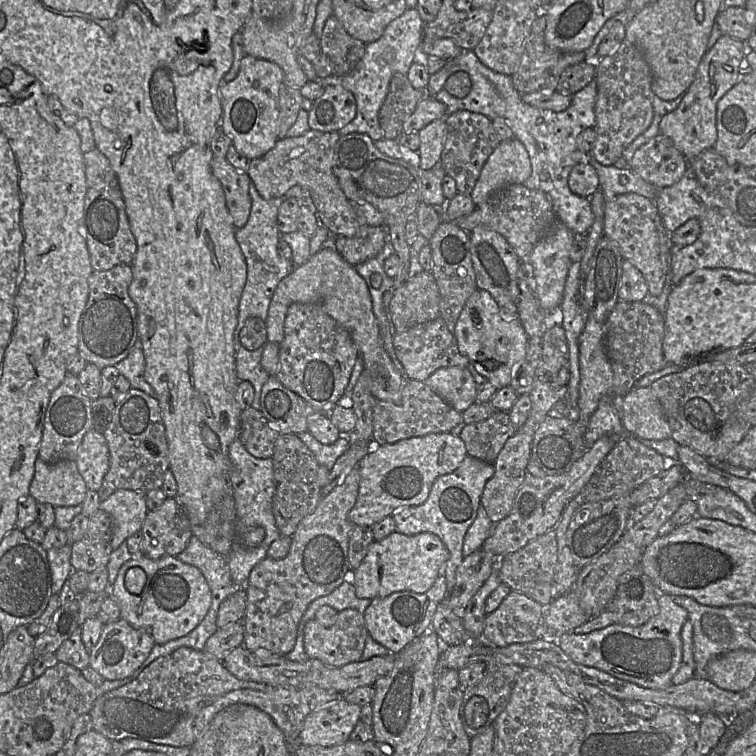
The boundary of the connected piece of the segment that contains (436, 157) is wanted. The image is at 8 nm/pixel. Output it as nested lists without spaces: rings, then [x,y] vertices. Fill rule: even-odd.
[[[437,119],[418,131],[420,146],[420,169],[429,170],[441,159],[447,138],[447,124],[444,119]]]

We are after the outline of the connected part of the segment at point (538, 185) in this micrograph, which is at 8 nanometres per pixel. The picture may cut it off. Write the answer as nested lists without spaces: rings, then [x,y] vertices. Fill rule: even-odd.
[[[470,50],[463,51],[458,57],[448,60],[441,70],[430,75],[426,95],[433,96],[445,104],[447,116],[459,110],[467,110],[483,114],[490,119],[496,117],[506,119],[515,137],[526,147],[531,160],[532,173],[524,185],[529,189],[544,192],[550,199],[558,219],[574,234],[588,234],[594,222],[591,201],[589,197],[582,197],[571,191],[569,175],[576,164],[589,162],[590,153],[579,150],[577,138],[585,129],[594,128],[596,124],[598,84],[595,79],[572,96],[567,109],[560,112],[541,109],[522,100],[522,94],[514,87],[512,76],[485,66],[475,52]],[[458,71],[467,72],[472,80],[472,89],[464,98],[456,98],[444,90],[448,77]]]

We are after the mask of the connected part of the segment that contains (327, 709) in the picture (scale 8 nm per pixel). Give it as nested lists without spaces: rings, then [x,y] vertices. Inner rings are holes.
[[[343,697],[317,706],[306,716],[298,742],[331,747],[350,740],[350,734],[360,720],[361,710],[361,706]]]

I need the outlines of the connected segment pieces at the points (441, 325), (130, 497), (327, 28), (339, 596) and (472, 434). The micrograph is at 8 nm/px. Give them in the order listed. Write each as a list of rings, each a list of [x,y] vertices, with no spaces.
[[[441,316],[432,321],[415,325],[404,332],[395,333],[393,345],[406,378],[412,380],[424,382],[438,369],[446,367],[466,368],[471,364],[470,360],[459,351],[454,334],[448,329]]]
[[[117,489],[100,503],[100,509],[112,519],[111,548],[117,549],[132,535],[141,531],[148,513],[145,495],[127,489]]]
[[[335,14],[326,20],[320,43],[321,52],[332,61],[336,76],[350,73],[363,58],[367,45],[352,37]]]
[[[352,574],[350,578],[351,581],[344,581],[330,594],[313,600],[305,611],[300,623],[306,624],[309,620],[314,619],[316,611],[324,605],[331,606],[337,611],[350,608],[364,613],[372,599],[358,598],[355,593],[354,584],[352,583]]]
[[[495,411],[484,421],[465,425],[459,437],[465,443],[468,456],[494,463],[516,430],[507,412]]]

